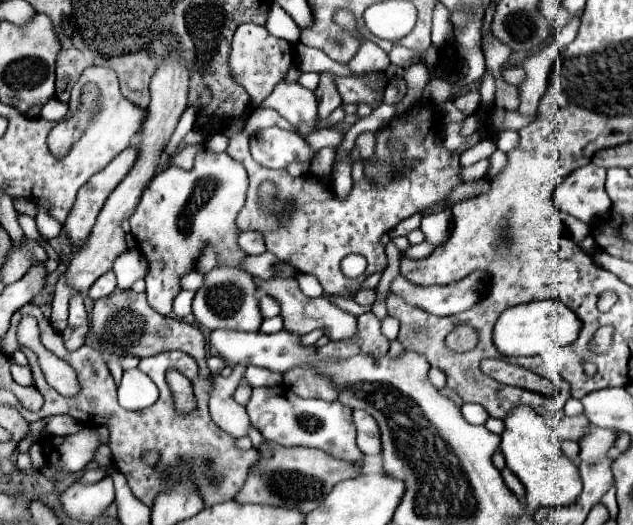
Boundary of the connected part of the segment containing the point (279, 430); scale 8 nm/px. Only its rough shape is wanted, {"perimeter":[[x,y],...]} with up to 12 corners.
{"perimeter":[[259,387],[247,413],[265,441],[363,465],[351,409]]}

